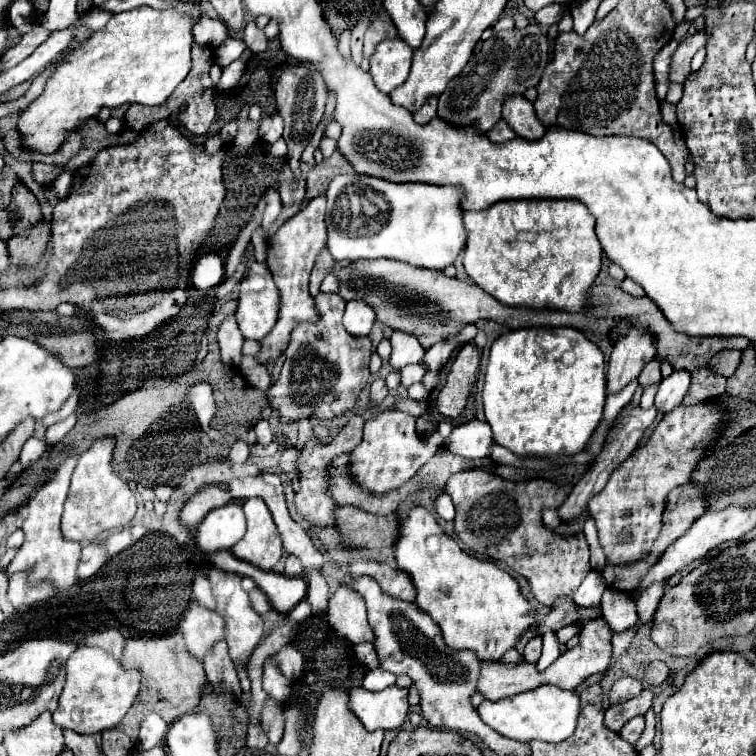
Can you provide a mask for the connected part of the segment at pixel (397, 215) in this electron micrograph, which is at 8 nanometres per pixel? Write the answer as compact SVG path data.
M361 174L335 176L327 196L327 248L335 260L393 258L413 266L445 270L467 244L461 186L391 184Z

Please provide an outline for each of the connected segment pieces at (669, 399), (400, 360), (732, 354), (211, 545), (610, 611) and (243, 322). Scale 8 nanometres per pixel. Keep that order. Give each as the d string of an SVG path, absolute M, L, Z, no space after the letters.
M673 370L671 376L661 380L661 386L655 396L655 406L659 412L669 412L681 404L691 384L691 374L687 370Z
M395 330L391 334L391 346L393 346L393 352L391 352L391 360L389 362L391 362L391 366L395 370L401 370L407 364L417 364L425 356L425 348L409 332Z
M721 350L719 354L715 354L715 358L711 358L711 368L715 368L717 374L729 378L735 374L739 362L741 362L741 350Z
M229 502L221 508L213 508L195 532L195 542L203 552L231 550L245 534L245 514L239 504Z
M607 588L601 598L601 608L603 608L603 618L607 620L613 632L623 632L637 624L635 602L625 592Z
M253 264L241 280L237 324L247 340L263 340L279 318L279 290L267 264Z

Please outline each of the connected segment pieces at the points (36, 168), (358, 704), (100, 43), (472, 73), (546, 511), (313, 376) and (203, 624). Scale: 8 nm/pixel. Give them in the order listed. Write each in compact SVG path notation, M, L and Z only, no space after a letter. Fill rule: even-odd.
M33 162L33 180L39 182L39 184L51 182L61 172L63 172L63 168L49 166L49 164L43 164L43 162Z
M397 684L381 692L353 688L349 706L369 732L377 728L393 730L399 728L407 716L407 688L399 688Z
M151 6L111 16L101 32L93 32L65 56L47 80L43 94L21 114L17 130L23 134L23 144L51 154L65 140L67 132L93 118L103 106L115 108L133 102L145 106L163 104L189 74L193 26L201 18L197 10L183 14L177 8L153 10Z
M529 24L519 30L505 30L487 38L481 52L475 54L463 72L439 96L437 116L445 122L465 126L477 122L481 132L489 132L501 120L501 106L507 94L523 94L527 88L537 86L549 62L549 42L539 24Z
M543 508L543 522L545 522L545 526L551 528L551 530L557 528L557 524L561 522L557 508Z
M339 294L315 296L315 306L321 312L317 322L297 324L291 332L285 350L285 362L279 380L269 388L267 398L279 410L283 422L299 418L335 418L353 408L359 392L369 380L369 356L373 342L369 336L351 336L341 324L343 298Z
M191 602L185 610L179 622L179 632L185 638L187 650L195 658L203 658L225 636L223 618L215 610L209 610L197 602Z

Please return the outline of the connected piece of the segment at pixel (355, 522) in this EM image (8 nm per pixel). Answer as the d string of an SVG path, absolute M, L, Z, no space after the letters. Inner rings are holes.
M339 506L337 528L349 546L387 548L397 542L397 514L369 514L357 506Z

